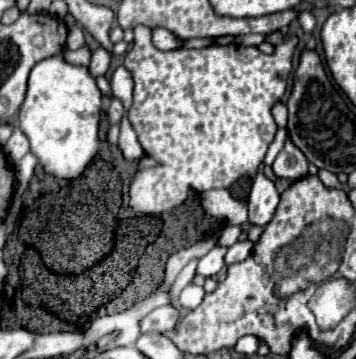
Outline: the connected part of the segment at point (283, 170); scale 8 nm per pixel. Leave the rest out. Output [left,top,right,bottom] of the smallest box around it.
[273,140,309,180]

